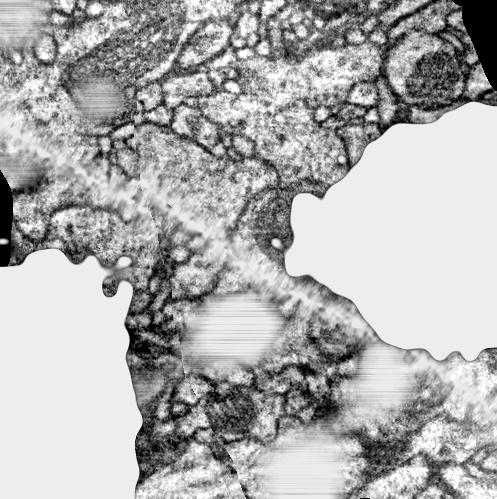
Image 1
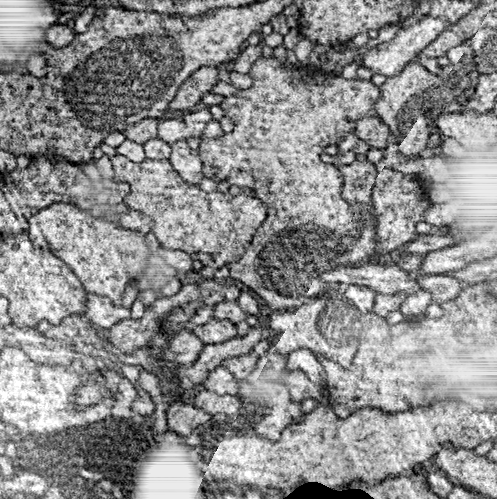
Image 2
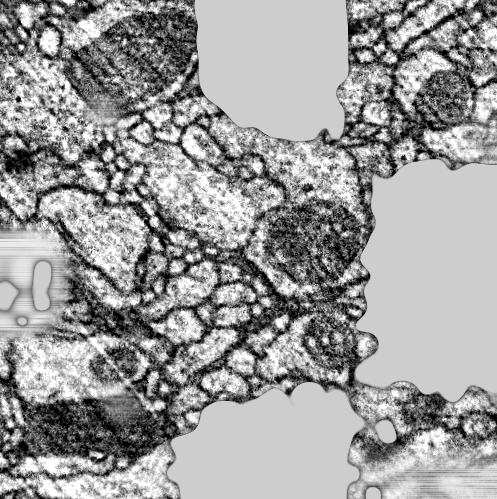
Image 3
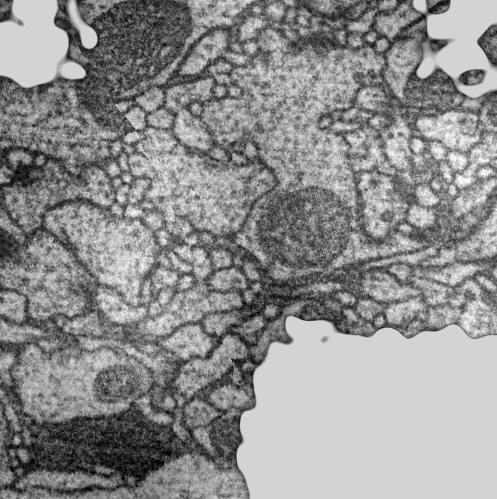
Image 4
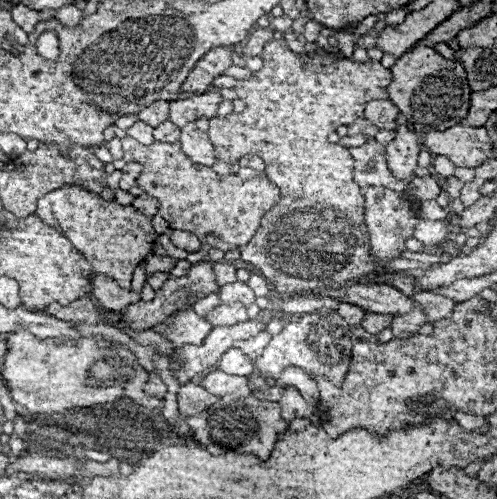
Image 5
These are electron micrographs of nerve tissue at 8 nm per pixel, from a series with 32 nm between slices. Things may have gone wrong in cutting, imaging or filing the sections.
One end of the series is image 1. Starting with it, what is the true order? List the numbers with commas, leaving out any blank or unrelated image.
1, 3, 4, 5, 2

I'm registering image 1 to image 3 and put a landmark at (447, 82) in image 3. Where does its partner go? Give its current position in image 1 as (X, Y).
(436, 63)

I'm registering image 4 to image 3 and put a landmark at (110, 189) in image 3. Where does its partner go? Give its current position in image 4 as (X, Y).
(117, 203)

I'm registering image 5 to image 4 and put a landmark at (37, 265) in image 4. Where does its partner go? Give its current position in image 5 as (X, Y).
(30, 251)

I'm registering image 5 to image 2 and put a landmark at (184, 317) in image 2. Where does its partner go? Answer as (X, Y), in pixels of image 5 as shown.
(193, 299)

